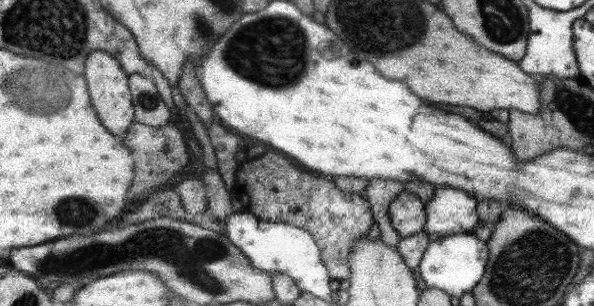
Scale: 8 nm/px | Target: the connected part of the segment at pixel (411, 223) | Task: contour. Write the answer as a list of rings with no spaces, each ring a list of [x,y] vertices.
[[[405,190],[391,202],[389,209],[391,225],[401,237],[409,237],[423,230],[425,205],[418,195]]]

